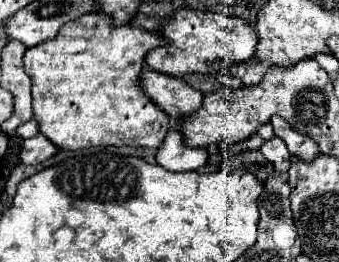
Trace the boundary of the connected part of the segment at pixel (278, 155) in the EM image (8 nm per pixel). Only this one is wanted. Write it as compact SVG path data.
M274 135L272 139L264 141L264 145L260 147L260 151L262 151L262 155L270 163L274 163L276 171L280 171L280 173L288 171L288 167L290 167L290 153L288 153L288 149L286 149L286 145L284 145L284 141L280 137Z

